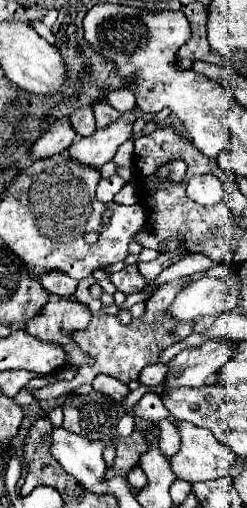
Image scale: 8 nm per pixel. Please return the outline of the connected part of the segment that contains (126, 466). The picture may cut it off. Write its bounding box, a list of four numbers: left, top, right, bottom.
[106,432,148,478]

